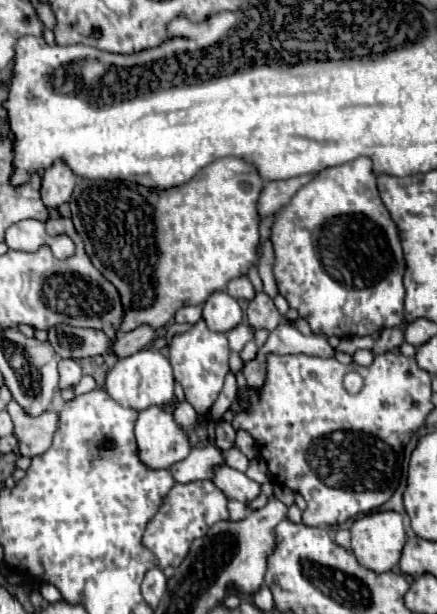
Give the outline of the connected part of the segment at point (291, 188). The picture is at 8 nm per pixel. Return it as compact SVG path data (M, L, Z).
M306 174L306 176L296 176L296 178L288 178L288 180L272 180L264 184L260 202L258 202L258 212L260 216L268 216L274 214L276 210L280 210L282 206L286 206L290 202L290 198L304 186L310 182L310 178L314 178L316 174Z

